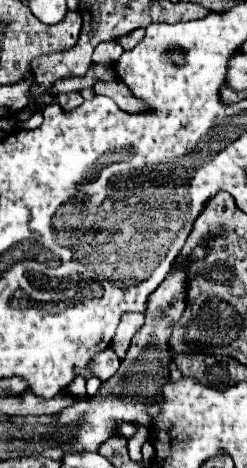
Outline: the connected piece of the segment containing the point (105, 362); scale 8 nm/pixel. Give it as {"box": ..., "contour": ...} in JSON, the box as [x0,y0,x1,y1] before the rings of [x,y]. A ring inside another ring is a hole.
{"box":[89,348,119,380],"contour":[[[107,348],[105,352],[97,354],[97,356],[89,362],[89,368],[95,372],[95,376],[99,376],[101,380],[107,380],[107,378],[111,378],[111,376],[117,372],[117,368],[119,368],[119,358],[117,358],[117,354],[115,354],[113,348]]]}

